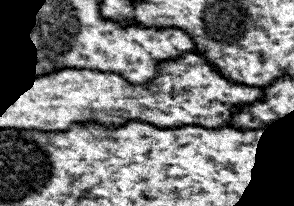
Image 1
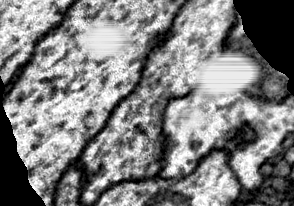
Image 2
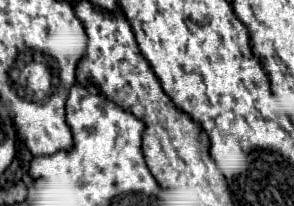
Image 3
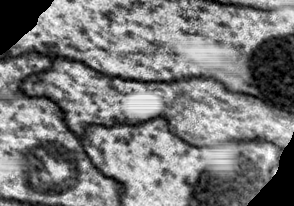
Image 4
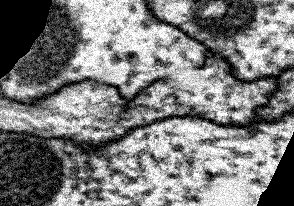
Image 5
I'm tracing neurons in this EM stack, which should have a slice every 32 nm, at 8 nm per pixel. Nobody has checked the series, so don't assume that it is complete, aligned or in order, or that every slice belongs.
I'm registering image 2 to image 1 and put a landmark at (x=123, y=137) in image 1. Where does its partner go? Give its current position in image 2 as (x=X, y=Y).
(x=134, y=64)

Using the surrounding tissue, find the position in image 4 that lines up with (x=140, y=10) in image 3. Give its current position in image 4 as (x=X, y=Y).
(x=74, y=45)

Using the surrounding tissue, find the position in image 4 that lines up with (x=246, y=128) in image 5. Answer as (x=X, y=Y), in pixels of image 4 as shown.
(x=59, y=51)

